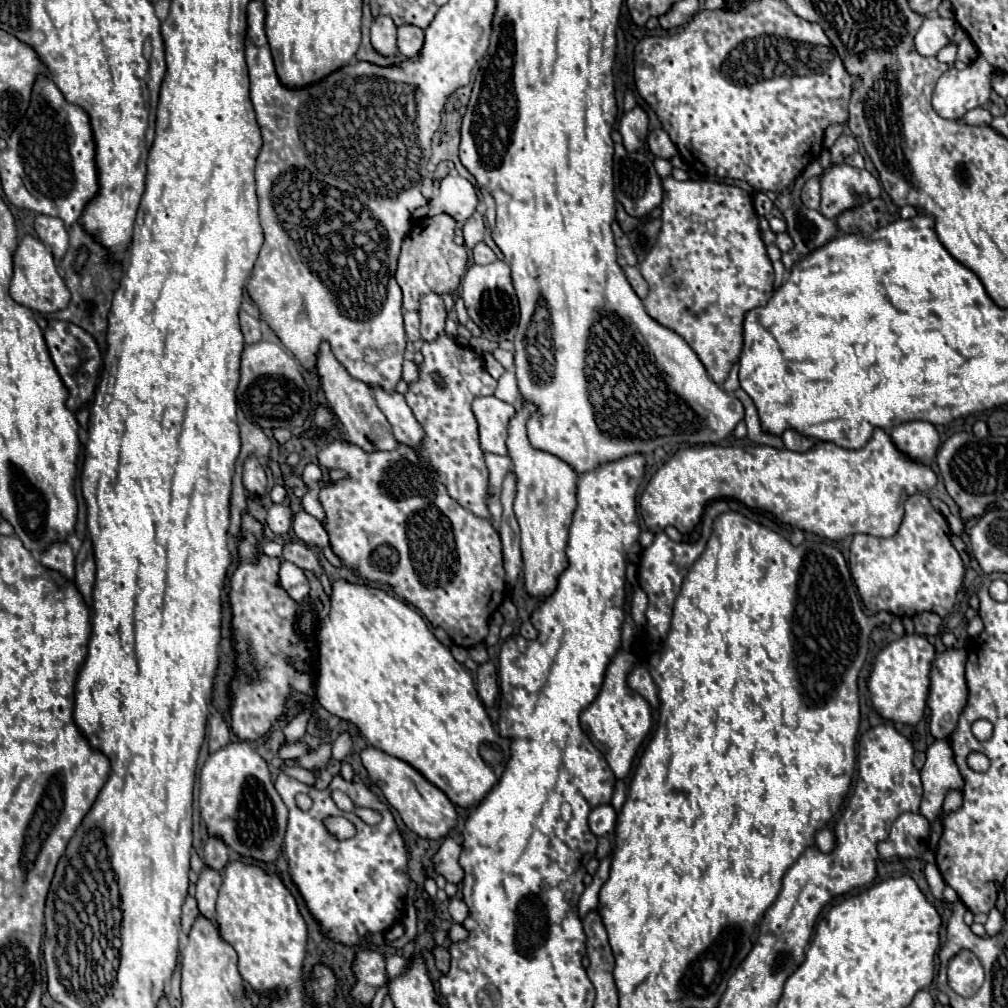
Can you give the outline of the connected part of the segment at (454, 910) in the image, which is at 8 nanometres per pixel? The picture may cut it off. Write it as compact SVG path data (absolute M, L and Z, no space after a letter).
M457 897L451 899L451 903L449 903L449 913L451 913L453 921L457 921L457 923L463 923L465 917L469 917L467 905L465 905L461 899L457 899Z

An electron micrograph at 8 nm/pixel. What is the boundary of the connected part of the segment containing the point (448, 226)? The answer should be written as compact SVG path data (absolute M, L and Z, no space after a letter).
M439 213L437 217L425 217L415 221L411 233L405 237L401 245L399 265L395 271L395 279L403 291L403 309L417 311L419 297L423 293L453 293L467 267L467 249L453 243L455 237L455 221L447 213Z

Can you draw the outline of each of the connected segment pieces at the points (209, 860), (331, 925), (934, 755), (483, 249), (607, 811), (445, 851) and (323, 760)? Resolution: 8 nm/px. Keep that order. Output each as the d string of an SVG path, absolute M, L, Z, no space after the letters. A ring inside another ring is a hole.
M209 835L207 843L205 843L205 855L203 855L203 861L215 869L215 871L221 871L227 861L229 861L229 847L225 845L225 841L221 841L221 837L217 835Z
M279 773L275 789L289 809L289 825L285 833L285 855L289 859L289 873L299 887L307 909L329 933L329 937L345 945L357 945L367 933L387 931L391 925L395 925L405 913L403 899L409 889L409 877L407 853L391 811L369 791L367 785L347 783L339 775L331 781L327 789L317 791L311 785L297 783L297 779ZM335 789L347 793L357 807L379 811L381 821L377 825L367 825L355 813L343 813L331 799L331 793ZM297 793L307 793L313 799L313 807L309 811L299 811L295 807ZM327 815L345 815L349 821L355 823L357 835L353 839L337 841L323 827L323 817Z
M935 741L927 749L927 761L921 769L923 781L923 801L921 801L921 815L933 821L941 811L943 799L949 789L963 791L963 775L953 761L953 751L947 741Z
M477 243L471 249L471 257L473 257L473 263L477 263L477 265L487 265L487 263L493 263L497 259L495 253L485 243Z
M601 805L591 811L589 815L589 829L593 831L595 837L605 837L611 839L615 833L615 821L617 813L613 811L611 805Z
M447 837L441 845L441 849L433 857L437 873L441 873L449 883L463 881L463 869L459 865L459 855L461 855L461 845L455 839Z
M324 743L318 749L311 750L300 758L297 758L297 766L308 770L322 770L331 760L332 744Z

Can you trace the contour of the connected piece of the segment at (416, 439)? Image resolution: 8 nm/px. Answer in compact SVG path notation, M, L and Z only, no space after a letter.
M373 387L373 395L377 401L377 407L381 409L381 413L387 417L387 421L393 427L393 437L399 443L417 447L423 439L423 429L413 417L413 411L409 409L409 405L405 403L405 397L395 391L389 393L381 387Z

